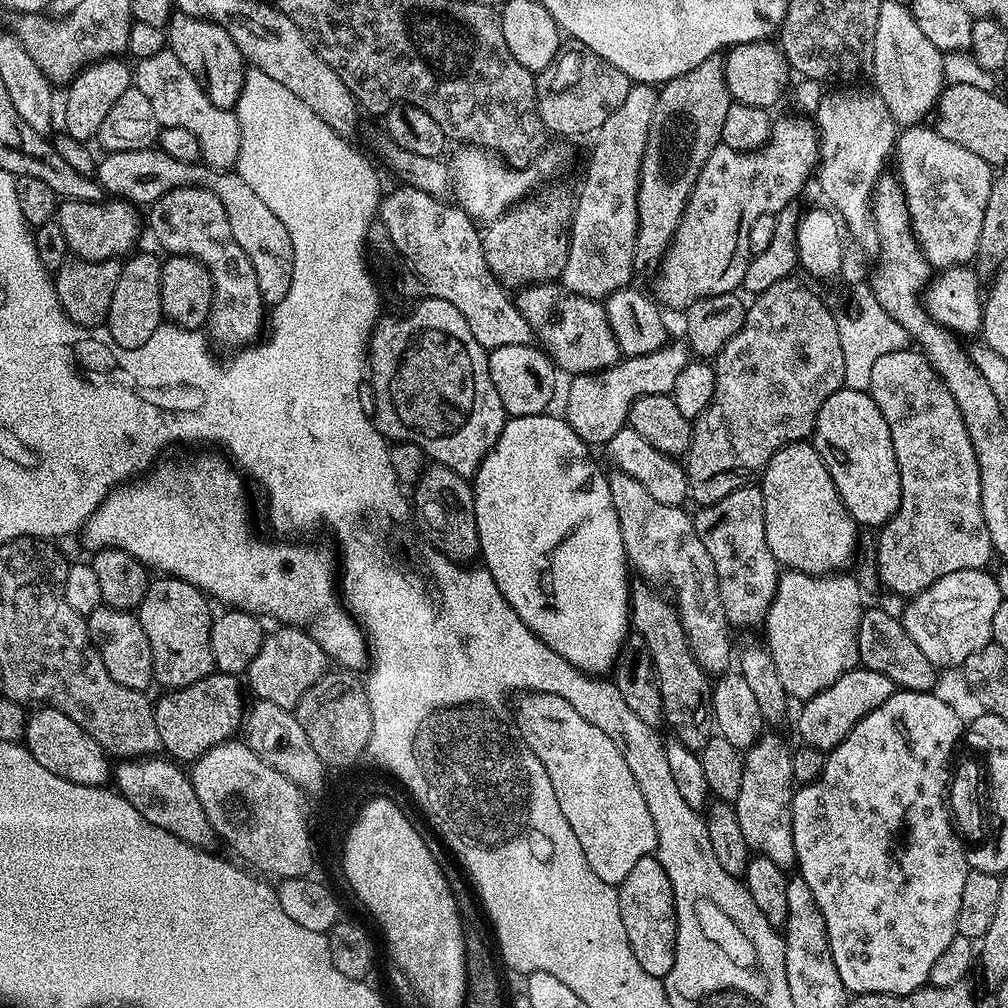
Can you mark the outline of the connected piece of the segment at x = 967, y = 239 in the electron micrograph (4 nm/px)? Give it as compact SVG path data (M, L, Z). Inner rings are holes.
M932 126L905 127L896 137L894 162L895 160L895 171L908 200L912 230L928 263L933 266L947 266L967 265L975 261L982 218L985 217L994 177L993 165L978 158L978 154L974 154L966 146L958 146L958 142L950 142L950 138L942 138L942 134L938 134Z

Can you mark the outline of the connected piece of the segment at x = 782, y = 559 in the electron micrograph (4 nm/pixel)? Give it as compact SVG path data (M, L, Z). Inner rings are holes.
M815 443L779 448L764 467L758 484L764 503L766 546L777 564L793 572L832 574L844 570L856 552L858 525L843 502Z

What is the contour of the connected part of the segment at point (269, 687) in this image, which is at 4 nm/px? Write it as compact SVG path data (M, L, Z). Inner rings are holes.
M276 626L264 637L258 654L254 654L254 662L250 662L246 673L246 688L253 692L256 700L274 702L274 706L295 709L297 702L302 698L318 678L322 678L329 671L330 661L328 655L314 642L314 638L303 628L291 626Z

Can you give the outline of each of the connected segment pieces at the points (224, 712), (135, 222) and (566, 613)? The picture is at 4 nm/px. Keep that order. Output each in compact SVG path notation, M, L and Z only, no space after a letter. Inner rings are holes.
M213 671L211 676L204 676L185 688L165 691L163 695L164 697L160 701L157 699L154 704L158 738L161 749L173 761L194 762L208 748L233 739L241 731L246 715L245 693L242 691L241 681L235 676Z
M105 198L94 202L64 200L57 207L54 219L62 226L68 251L73 257L81 260L111 260L127 257L137 247L135 244L140 236L142 216L136 212L139 212L137 205L121 198Z
M541 414L539 416L513 416L505 419L502 434L494 442L494 446L486 454L486 458L480 463L480 468L471 481L472 497L474 498L474 514L478 526L478 538L480 539L480 556L483 567L487 568L489 574L494 578L498 590L514 606L518 618L530 626L535 636L540 636L562 658L589 674L611 673L615 663L616 655L619 654L621 646L624 645L624 637L630 632L630 609L628 597L630 595L630 565L628 554L624 549L622 530L618 522L618 514L614 510L614 498L610 498L610 486L607 475L596 469L592 461L589 445L584 443L578 434L568 425L568 421L559 415Z

